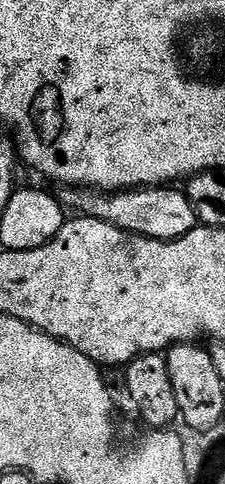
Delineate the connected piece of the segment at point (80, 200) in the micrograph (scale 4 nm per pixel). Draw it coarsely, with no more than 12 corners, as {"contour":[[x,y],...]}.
{"contour":[[175,186],[100,194],[64,187],[64,209],[176,240],[200,227]]}

